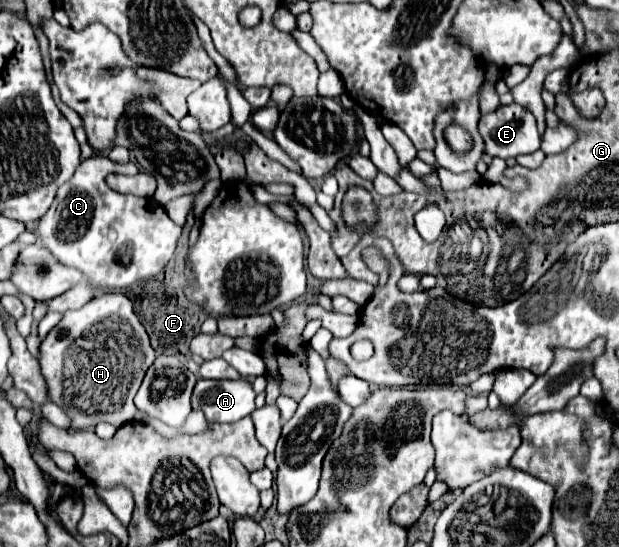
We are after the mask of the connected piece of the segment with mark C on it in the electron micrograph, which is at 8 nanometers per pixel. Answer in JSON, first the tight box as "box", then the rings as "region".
{"box":[38,154,182,292],"region":[[[102,154],[84,158],[76,168],[74,176],[58,188],[52,208],[38,220],[38,242],[46,246],[62,264],[78,268],[96,290],[116,292],[128,288],[138,280],[148,280],[158,272],[162,272],[176,250],[176,242],[182,234],[182,226],[174,224],[166,216],[164,206],[160,206],[156,200],[114,192],[106,184],[106,176],[110,172],[138,172],[138,166],[132,162],[116,164]]]}

